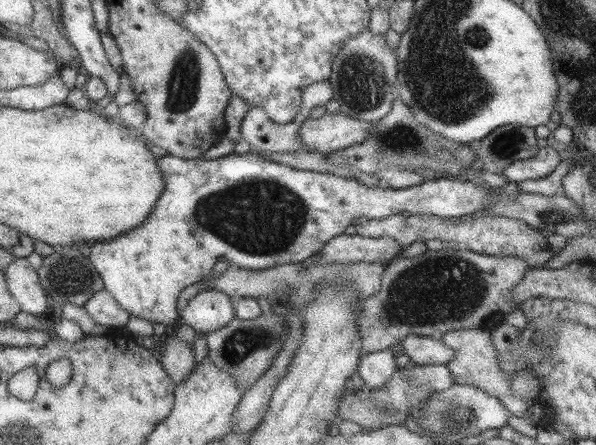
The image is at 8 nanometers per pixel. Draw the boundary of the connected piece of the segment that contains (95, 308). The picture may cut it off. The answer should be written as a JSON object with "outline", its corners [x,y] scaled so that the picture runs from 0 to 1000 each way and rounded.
{"outline":[[[174,649],[158,658],[138,690],[158,724],[180,737],[210,733],[220,712]]]}

